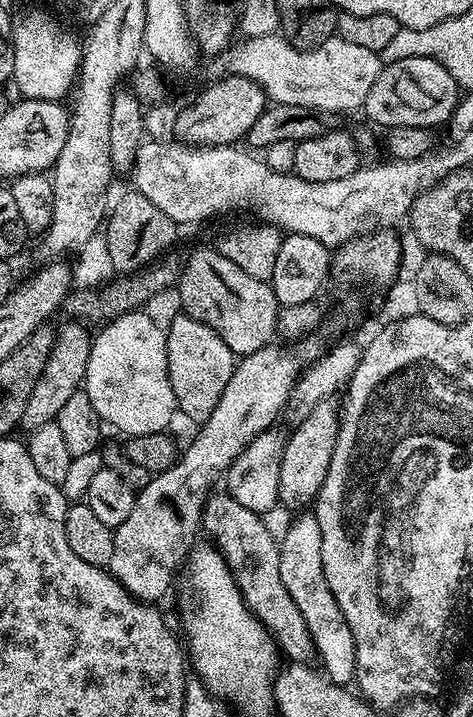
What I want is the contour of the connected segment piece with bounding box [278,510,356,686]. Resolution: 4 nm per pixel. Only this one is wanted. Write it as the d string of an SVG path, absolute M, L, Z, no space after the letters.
M308 510L301 511L297 516L300 517L285 530L284 537L281 535L278 540L282 586L290 590L294 606L298 606L298 610L302 610L302 618L306 618L319 663L324 663L323 675L336 684L348 686L353 683L356 675L354 634L350 634L350 626L346 626L346 618L338 602L334 602L330 586L326 586L326 574L322 570L322 530L318 530L318 518Z

